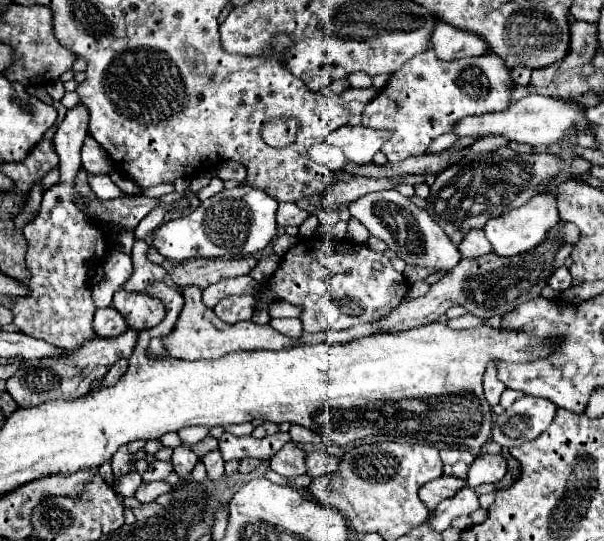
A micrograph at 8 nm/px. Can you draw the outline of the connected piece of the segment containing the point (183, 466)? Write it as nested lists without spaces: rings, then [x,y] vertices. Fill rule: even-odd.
[[[181,444],[177,448],[173,448],[173,458],[171,458],[171,464],[175,468],[175,472],[181,476],[181,478],[187,478],[193,470],[193,466],[197,464],[197,454],[191,450],[191,446],[187,444]]]

